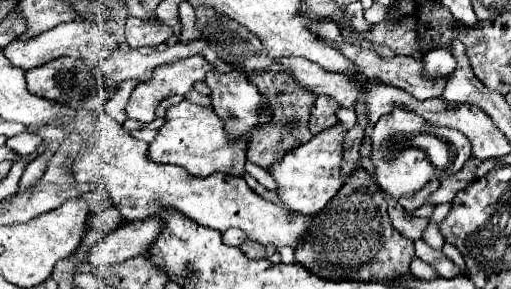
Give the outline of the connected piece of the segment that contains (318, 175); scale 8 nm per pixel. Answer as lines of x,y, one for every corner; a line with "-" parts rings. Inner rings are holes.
339,123
331,129
325,129
323,133
315,135
315,137
311,137
311,141
307,141
305,145
291,149
289,153
285,153
285,157
281,161
277,161
269,167
269,173
277,185
275,193
289,209
293,209
299,215
315,215
341,189
341,185
345,181
341,175
343,137
345,137
345,129

